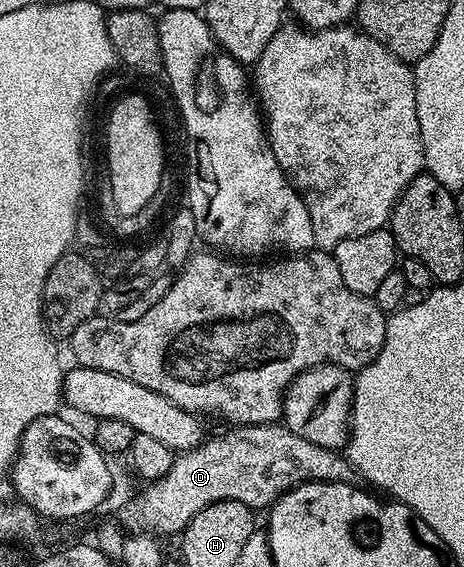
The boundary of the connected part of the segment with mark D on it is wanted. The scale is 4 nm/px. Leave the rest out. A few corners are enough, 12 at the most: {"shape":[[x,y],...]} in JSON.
{"shape":[[280,422],[180,452],[122,505],[129,533],[177,537],[199,509],[268,509],[350,482],[341,451]]}

